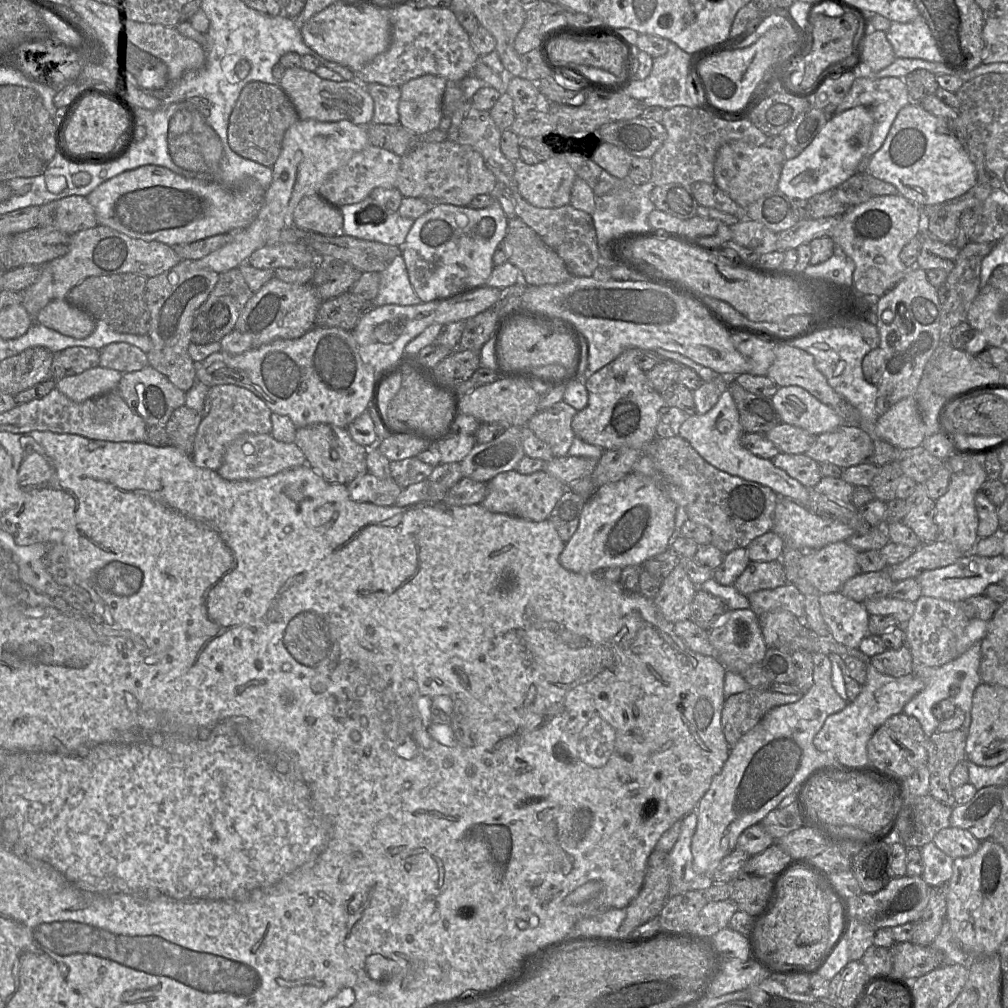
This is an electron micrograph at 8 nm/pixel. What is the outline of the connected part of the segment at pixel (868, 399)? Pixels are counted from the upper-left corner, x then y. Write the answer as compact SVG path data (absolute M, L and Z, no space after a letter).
M816 324L806 334L791 341L789 346L802 349L813 356L816 368L825 376L828 384L859 412L858 426L869 434L873 441L878 439L874 436L879 417L875 407L878 387L868 383L862 372L862 360L872 349L870 345L850 329Z

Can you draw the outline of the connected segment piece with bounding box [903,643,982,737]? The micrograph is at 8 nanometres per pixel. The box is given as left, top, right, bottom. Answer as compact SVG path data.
M980 643L972 645L963 654L958 655L949 663L940 667L929 667L914 663L912 674L923 680L925 686L921 692L914 696L903 708L903 713L917 719L927 737L938 731L939 720L933 715L934 705L943 700L951 701L956 708L960 708L965 714L965 720L960 728L968 733L971 724L971 709L973 694L977 686L982 682L980 678Z

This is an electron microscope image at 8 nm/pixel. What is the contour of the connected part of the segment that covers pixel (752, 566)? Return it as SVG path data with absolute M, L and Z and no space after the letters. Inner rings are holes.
M749 562L744 571L734 581L733 586L742 595L748 596L753 592L774 589L787 583L782 563Z

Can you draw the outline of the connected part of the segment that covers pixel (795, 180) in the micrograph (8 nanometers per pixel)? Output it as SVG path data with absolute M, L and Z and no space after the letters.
M866 106L834 114L805 149L793 159L784 160L777 189L790 199L803 200L836 189L858 172L858 166L868 150L873 125L873 113Z

